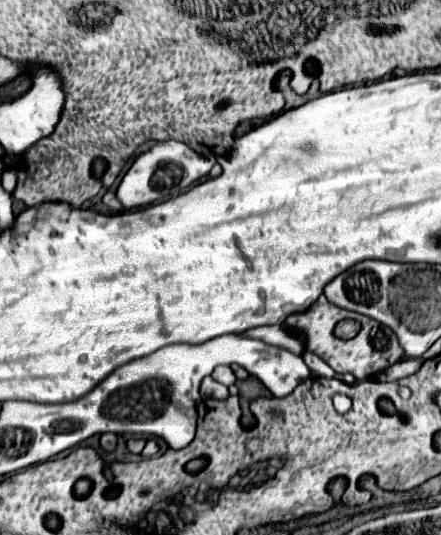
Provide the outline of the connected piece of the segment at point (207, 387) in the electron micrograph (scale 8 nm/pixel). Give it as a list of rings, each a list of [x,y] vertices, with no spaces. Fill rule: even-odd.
[[[206,376],[206,378],[202,380],[200,394],[202,394],[202,398],[216,398],[216,400],[224,400],[224,398],[228,398],[228,396],[230,396],[228,388],[226,388],[224,384],[220,384],[220,382],[212,380],[210,376]]]

